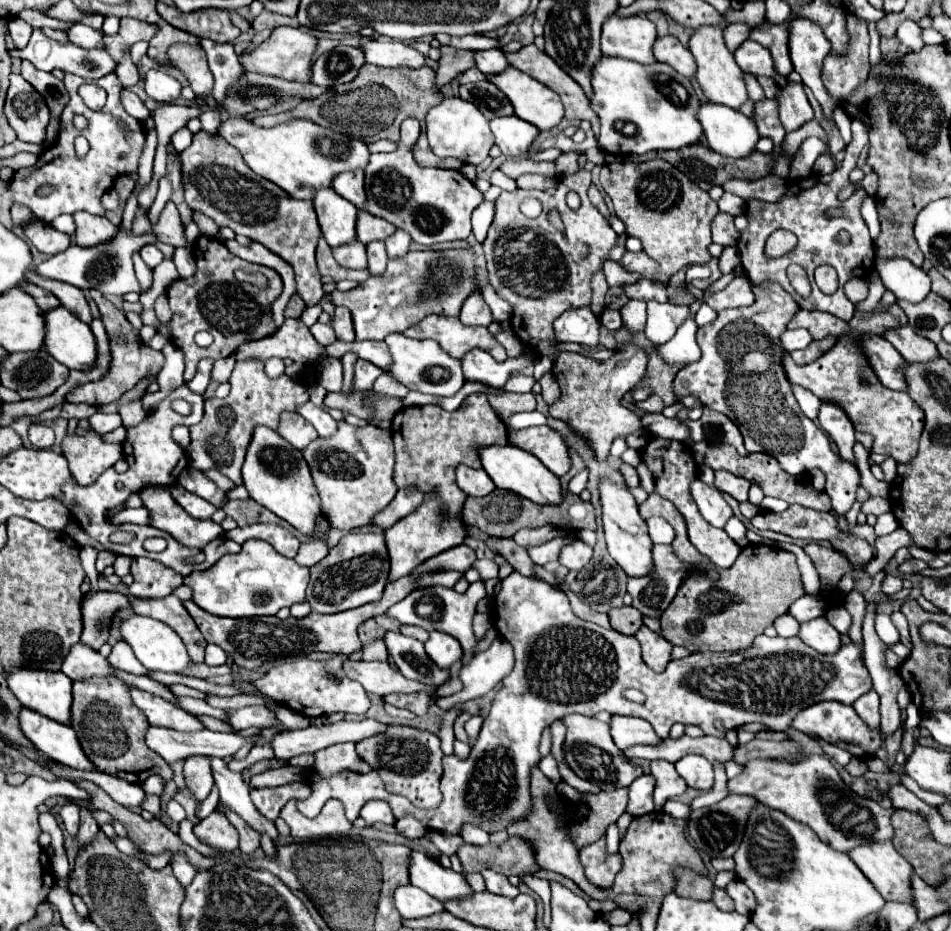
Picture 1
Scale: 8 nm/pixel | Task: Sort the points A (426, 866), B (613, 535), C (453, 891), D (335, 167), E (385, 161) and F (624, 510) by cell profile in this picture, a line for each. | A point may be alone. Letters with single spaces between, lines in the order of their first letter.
A C
B F
D
E

